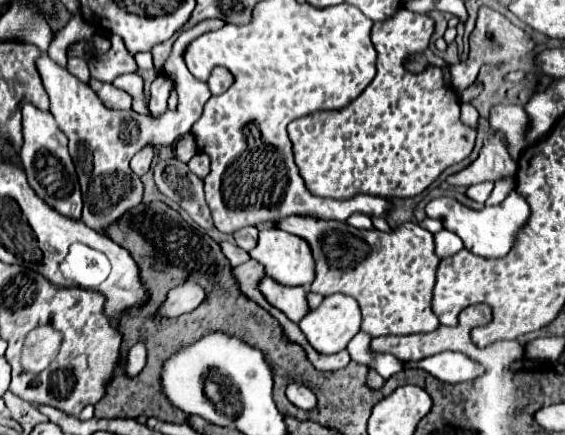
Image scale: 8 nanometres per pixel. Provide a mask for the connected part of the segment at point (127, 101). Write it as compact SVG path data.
M89 80L89 86L95 90L101 102L111 110L129 110L132 98L123 90L118 90L113 84L105 84L99 80Z

